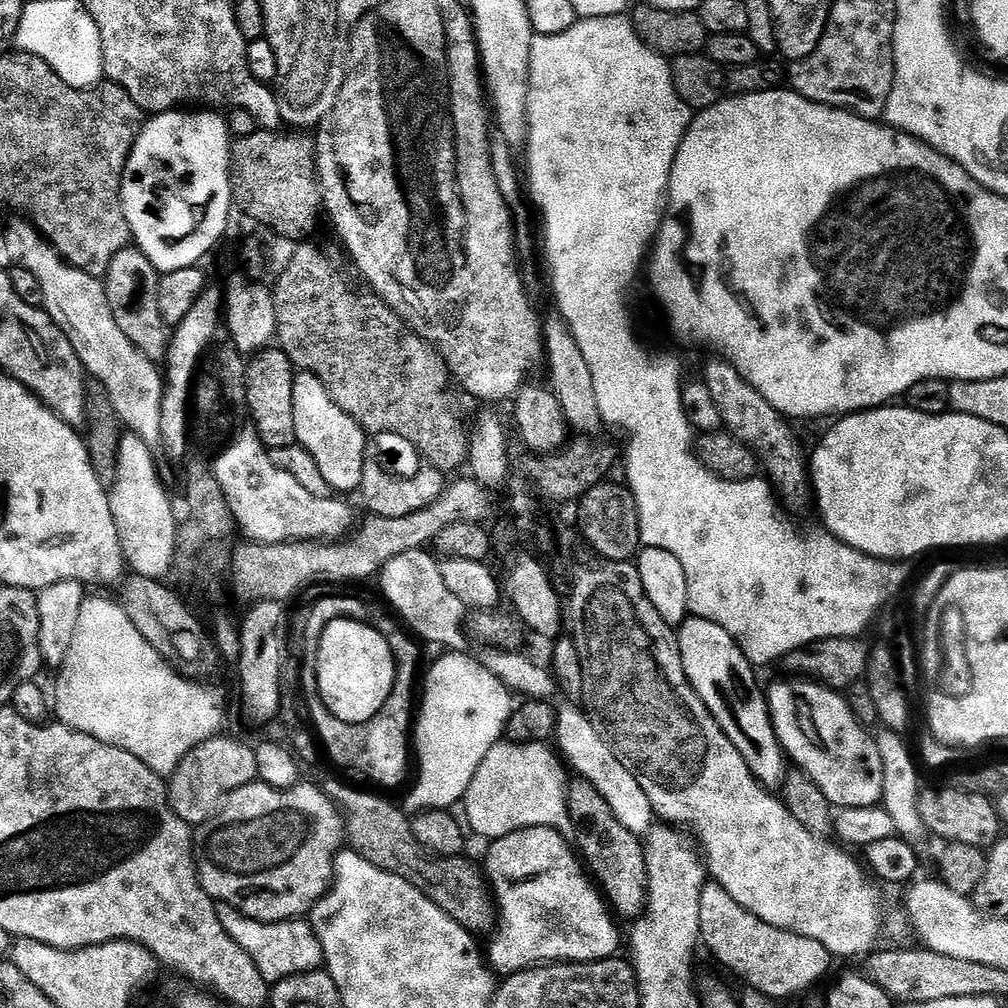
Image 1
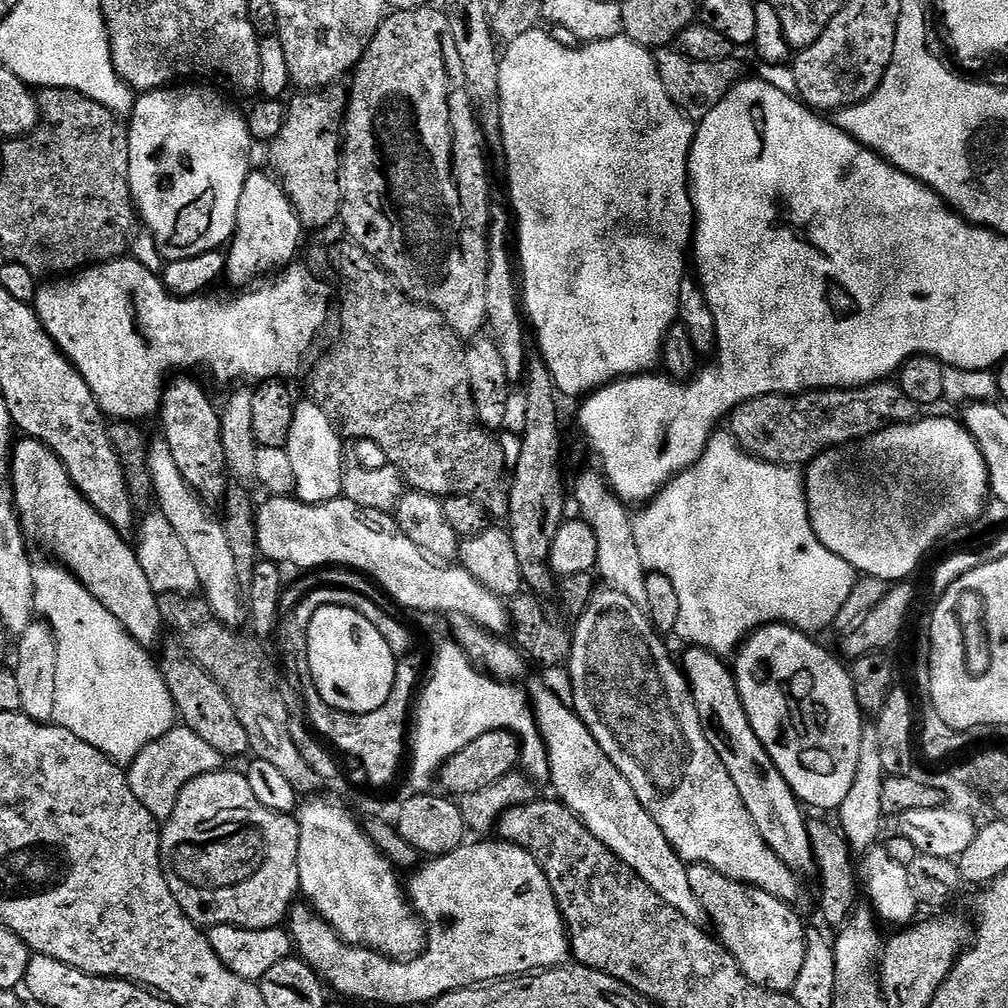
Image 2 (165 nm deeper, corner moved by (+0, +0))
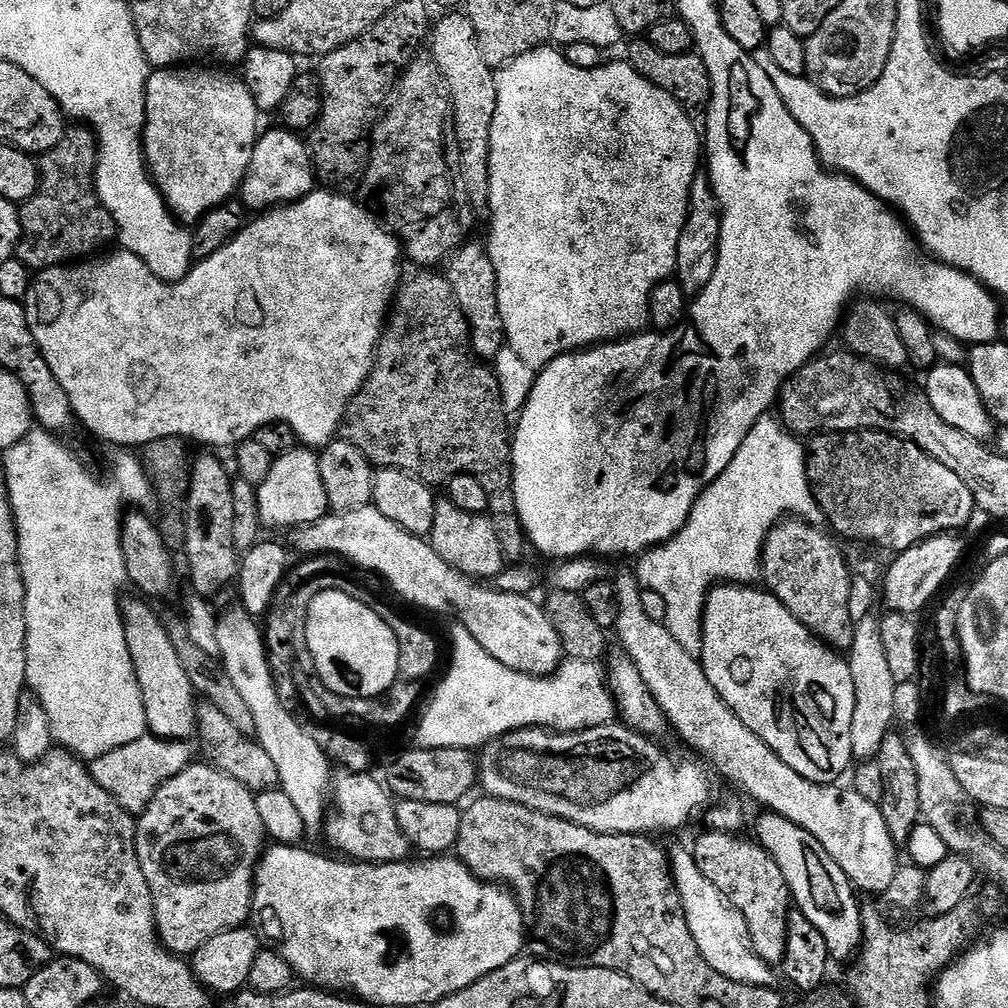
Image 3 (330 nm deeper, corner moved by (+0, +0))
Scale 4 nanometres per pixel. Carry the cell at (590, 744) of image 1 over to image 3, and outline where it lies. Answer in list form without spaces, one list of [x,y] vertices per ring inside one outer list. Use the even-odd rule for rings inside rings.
[[[676,848],[670,852],[672,880],[682,902],[682,910],[686,918],[686,926],[690,926],[690,934],[694,934],[702,958],[713,970],[718,970],[722,978],[730,978],[730,982],[738,982],[746,986],[764,986],[771,988],[777,982],[773,965],[767,964],[752,948],[752,939],[746,926],[746,918],[742,918],[739,910],[729,904],[728,899],[698,870],[698,862],[691,851]]]

